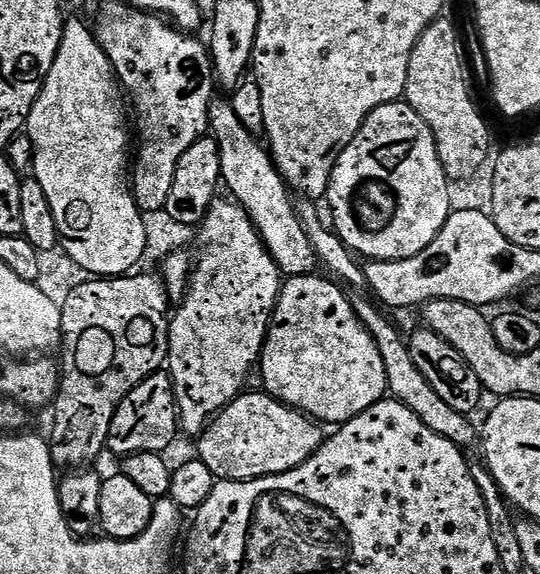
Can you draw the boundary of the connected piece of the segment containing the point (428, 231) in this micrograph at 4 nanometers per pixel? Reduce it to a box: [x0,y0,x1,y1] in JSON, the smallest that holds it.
[326,102,454,260]

